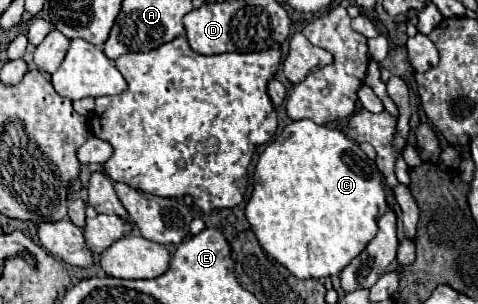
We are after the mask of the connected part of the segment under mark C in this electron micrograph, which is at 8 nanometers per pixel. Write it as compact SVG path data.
M300 119L266 145L254 173L254 191L246 205L246 219L260 247L298 279L336 277L358 257L378 233L378 217L386 211L384 179L376 163L342 131Z

